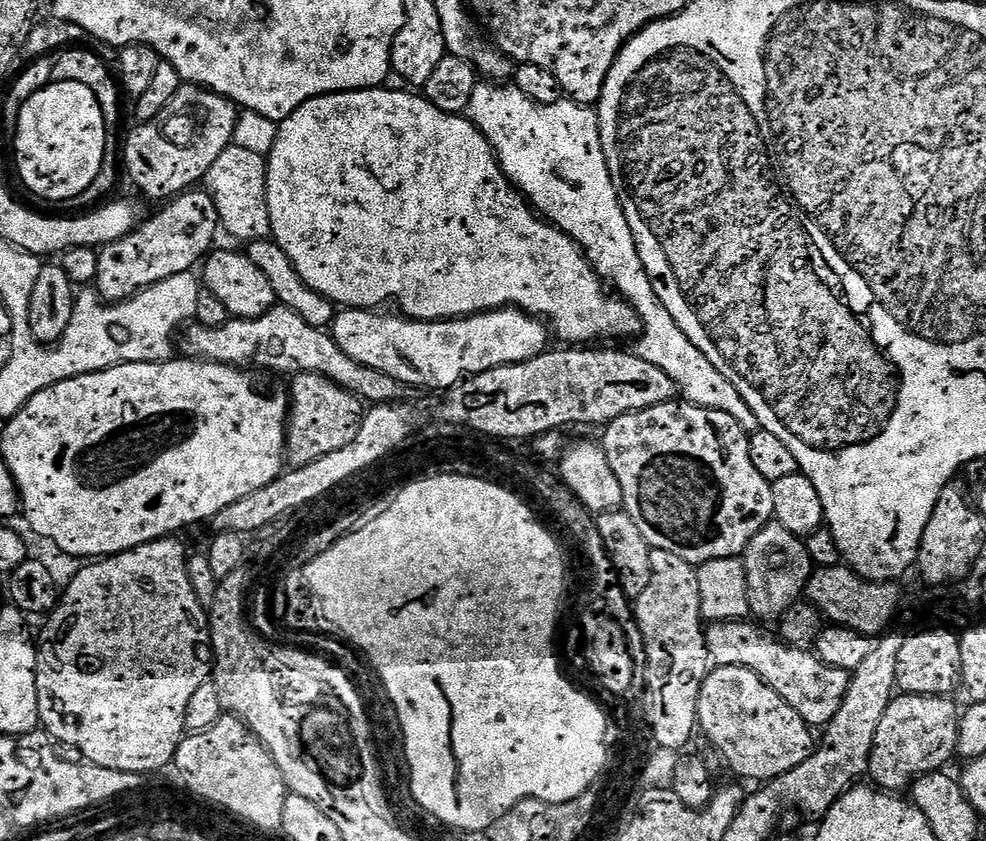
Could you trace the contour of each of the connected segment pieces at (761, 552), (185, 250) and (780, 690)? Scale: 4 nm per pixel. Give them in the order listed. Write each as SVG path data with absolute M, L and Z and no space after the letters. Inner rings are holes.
M770 522L758 535L748 543L748 547L742 553L742 561L745 566L746 582L749 592L749 610L757 621L779 621L781 616L790 610L792 604L797 603L805 595L808 579L812 577L814 565L808 556L808 545L799 536L795 536L790 530L782 525Z
M206 191L182 192L161 208L164 209L154 213L145 224L143 221L137 231L99 249L94 288L101 300L128 300L166 278L174 278L174 274L193 271L209 255L221 225L215 203Z
M739 619L712 622L707 625L704 641L708 647L708 659L713 665L738 666L746 670L754 670L770 690L774 690L813 729L823 729L834 714L838 714L838 706L842 706L842 698L846 698L846 690L850 673L838 670L817 656L815 651L806 648L794 648L791 644L784 643L775 635L764 636L756 622L741 622Z

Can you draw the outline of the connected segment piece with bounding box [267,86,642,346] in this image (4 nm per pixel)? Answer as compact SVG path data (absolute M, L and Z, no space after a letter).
M388 86L379 88L361 88L358 92L332 92L328 96L316 96L312 100L307 100L302 106L298 106L298 110L294 110L294 114L290 114L284 120L279 121L277 137L274 141L275 151L267 155L268 162L268 204L270 220L272 222L271 239L276 241L276 245L290 258L290 262L296 268L296 272L304 279L306 283L312 287L318 294L322 294L327 300L332 301L333 305L343 306L344 308L367 308L369 310L379 309L384 306L387 300L396 299L400 303L399 311L403 315L414 320L454 320L461 316L472 316L475 312L491 312L494 308L506 308L515 306L521 308L523 312L531 312L537 318L543 318L550 322L551 331L560 340L565 340L563 343L568 346L588 346L593 342L612 342L615 336L632 336L635 337L641 331L642 325L640 316L634 309L629 306L628 301L621 298L619 295L611 294L607 296L606 285L592 269L592 263L586 259L584 252L578 245L570 239L559 228L555 228L553 224L541 218L534 211L531 203L525 200L523 195L508 181L504 171L500 168L500 162L496 158L496 153L493 152L490 142L478 129L474 127L472 121L460 114L443 112L438 110L428 100L424 99L423 95L416 94L411 96L408 92L391 92Z

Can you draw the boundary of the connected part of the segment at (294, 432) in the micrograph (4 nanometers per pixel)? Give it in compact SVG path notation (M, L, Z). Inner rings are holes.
M316 372L295 373L291 380L289 419L285 429L285 459L291 467L308 465L354 442L366 411L359 397Z

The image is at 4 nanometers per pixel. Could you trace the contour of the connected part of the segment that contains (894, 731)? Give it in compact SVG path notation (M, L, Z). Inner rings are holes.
M897 695L886 706L878 734L874 734L868 758L867 775L880 790L911 789L913 783L930 772L943 769L948 759L956 756L961 713L956 712L955 699L946 696Z

